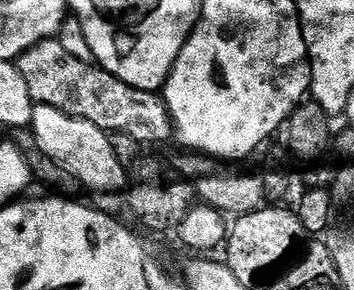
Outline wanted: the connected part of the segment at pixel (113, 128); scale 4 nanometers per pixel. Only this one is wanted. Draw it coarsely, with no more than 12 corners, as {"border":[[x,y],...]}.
{"border":[[44,39],[18,66],[33,104],[141,145],[173,138],[157,92]]}

